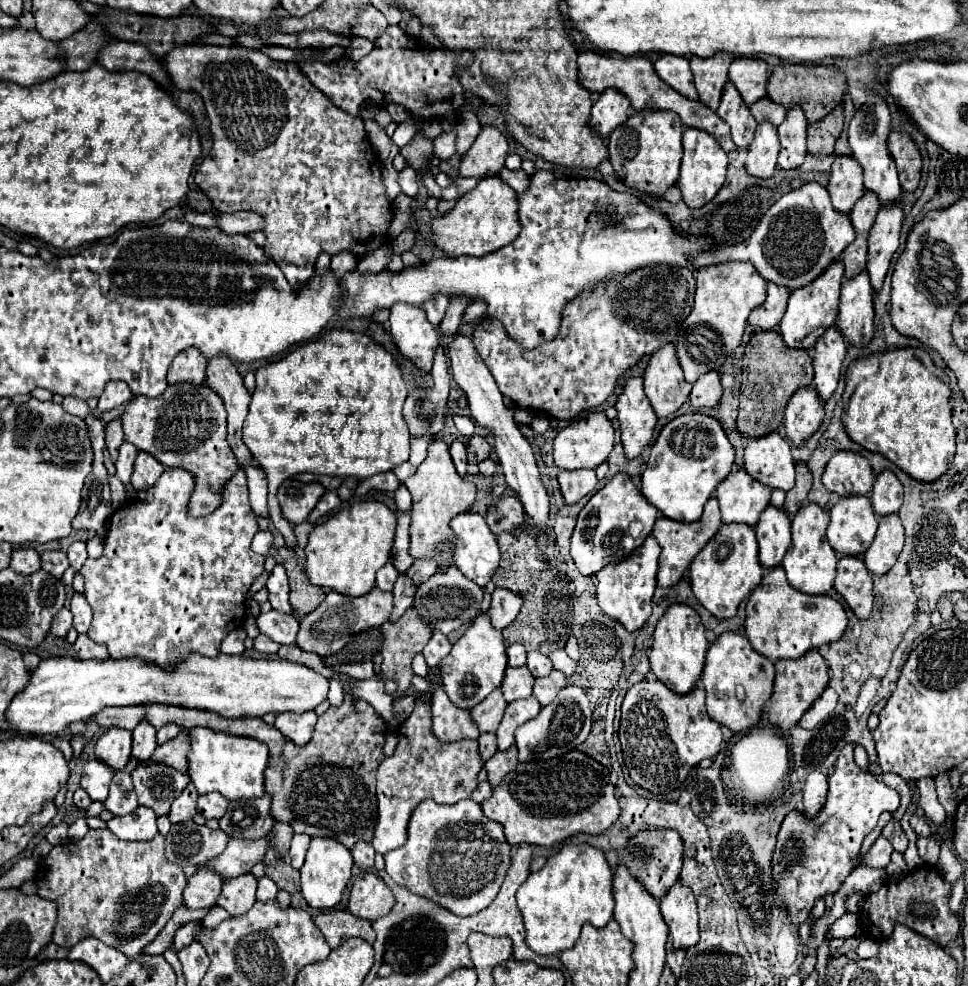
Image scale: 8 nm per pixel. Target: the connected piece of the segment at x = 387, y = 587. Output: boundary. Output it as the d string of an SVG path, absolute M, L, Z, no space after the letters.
M387 563L379 573L377 573L377 587L383 591L393 591L393 585L401 573L393 567L393 563Z

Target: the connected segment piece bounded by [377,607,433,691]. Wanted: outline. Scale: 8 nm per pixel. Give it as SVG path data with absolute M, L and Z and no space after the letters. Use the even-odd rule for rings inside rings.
M413 607L407 609L399 617L399 621L385 623L381 631L383 663L377 677L383 681L391 679L397 683L399 691L405 691L415 675L411 669L411 661L417 653L423 651L433 631L429 631L429 627L425 627L425 623L417 619L417 611L413 611Z

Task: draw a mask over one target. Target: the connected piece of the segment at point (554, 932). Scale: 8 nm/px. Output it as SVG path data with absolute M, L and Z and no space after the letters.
M587 843L565 845L557 855L547 859L547 863L541 871L531 873L517 891L517 905L519 905L519 911L525 921L527 945L537 955L553 955L553 953L561 953L561 951L573 947L573 943L579 939L579 931L581 931L583 923L591 921L595 927L605 927L609 923L609 919L613 917L613 907L615 907L611 883L613 883L613 875L611 875L603 849L597 849Z

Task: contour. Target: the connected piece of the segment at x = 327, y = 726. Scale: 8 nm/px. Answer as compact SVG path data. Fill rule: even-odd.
M345 687L345 703L341 707L329 707L325 715L317 719L313 737L307 745L295 745L293 741L285 739L281 731L277 731L273 725L267 725L261 717L235 717L227 719L219 713L207 711L207 709L191 709L181 705L165 705L165 703L147 703L141 705L145 709L145 721L153 727L163 727L165 723L175 723L181 729L193 729L193 727L209 727L215 731L225 731L231 735L243 735L253 737L269 747L269 765L265 769L265 785L267 793L273 795L273 815L275 821L289 823L295 833L307 833L311 837L331 837L343 843L347 849L353 849L357 841L373 841L375 825L377 825L377 791L375 791L375 773L379 763L385 759L383 753L383 741L385 741L385 721L381 715L361 699L355 699L349 695Z

